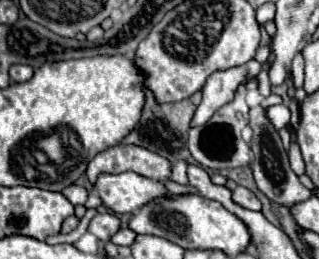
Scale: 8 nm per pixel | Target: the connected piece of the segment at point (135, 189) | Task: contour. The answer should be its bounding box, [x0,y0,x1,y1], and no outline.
[94,172,168,214]

